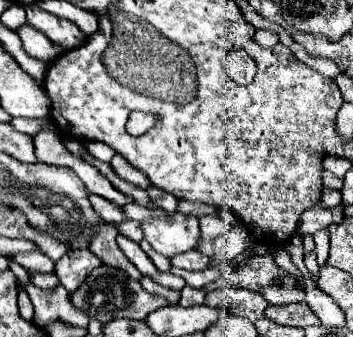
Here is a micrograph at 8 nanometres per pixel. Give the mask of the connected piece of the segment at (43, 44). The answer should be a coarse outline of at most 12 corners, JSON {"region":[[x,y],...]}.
{"region":[[29,24],[21,36],[23,48],[39,60],[55,58],[57,48],[49,46],[41,32]]}

